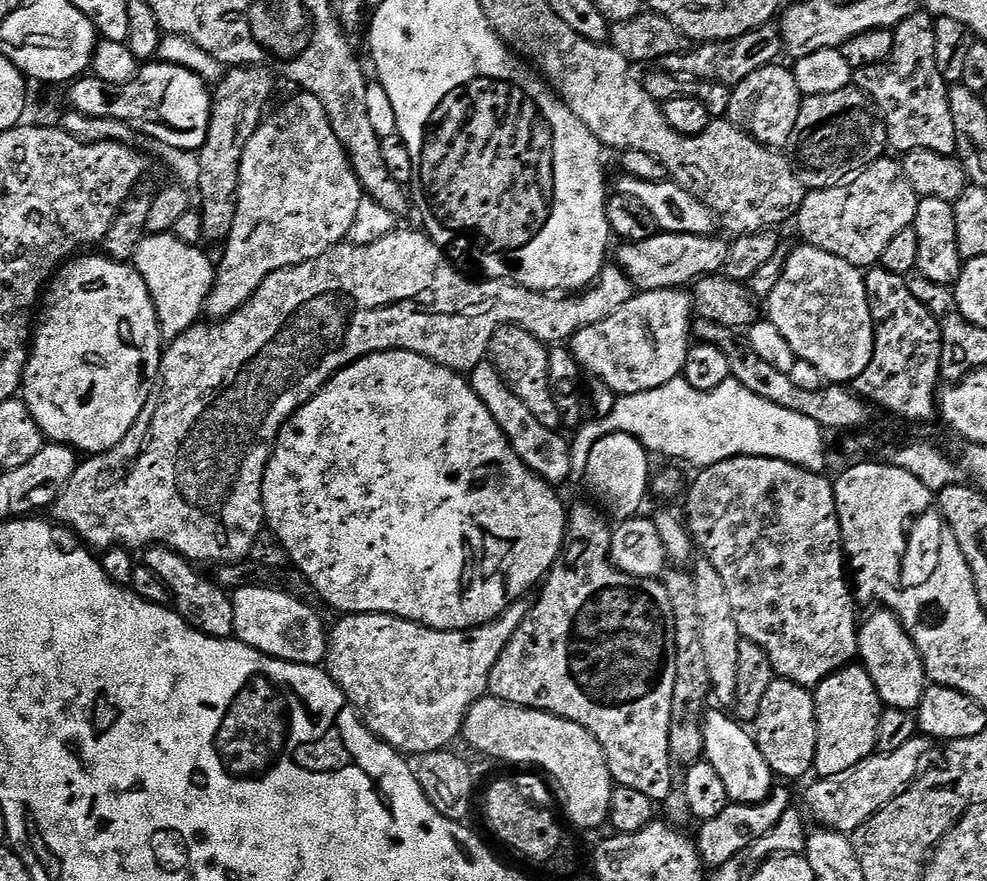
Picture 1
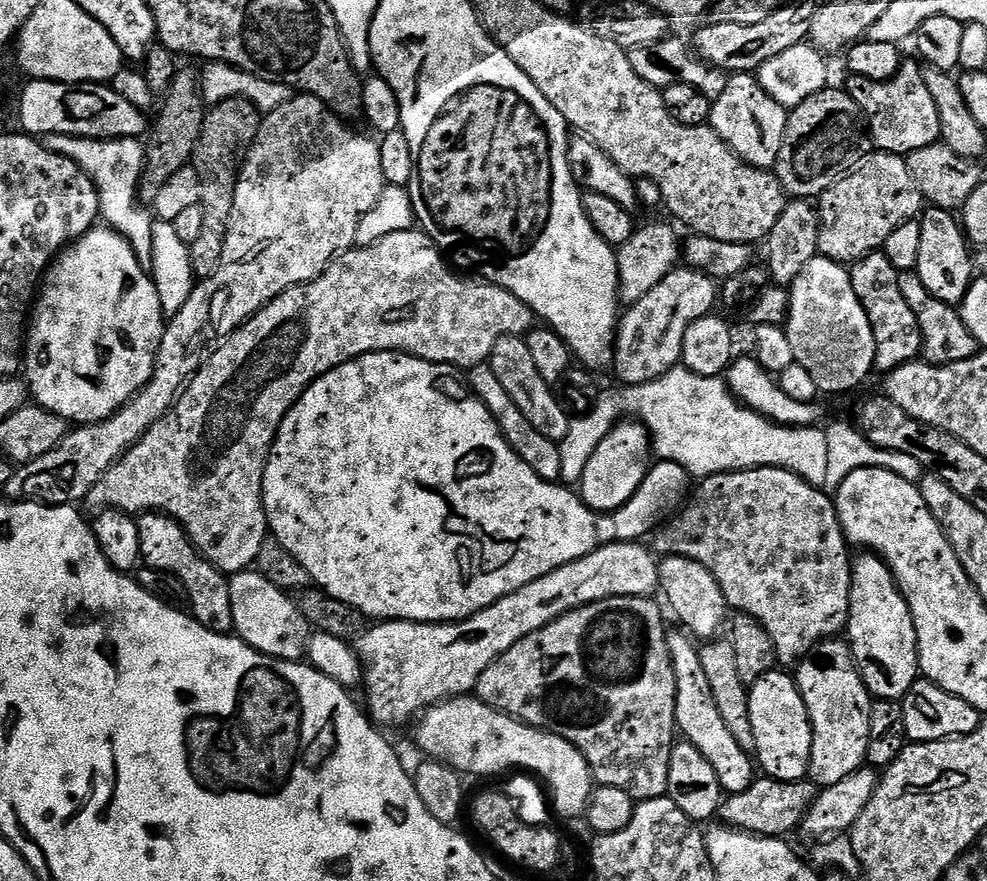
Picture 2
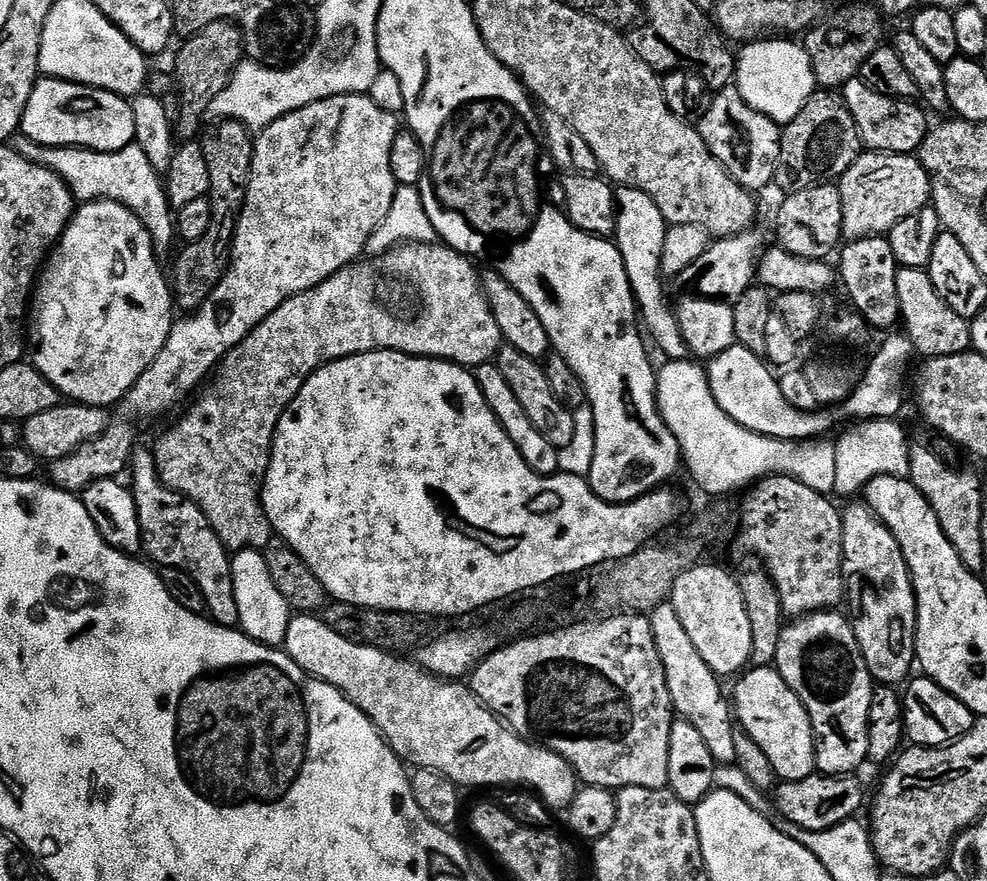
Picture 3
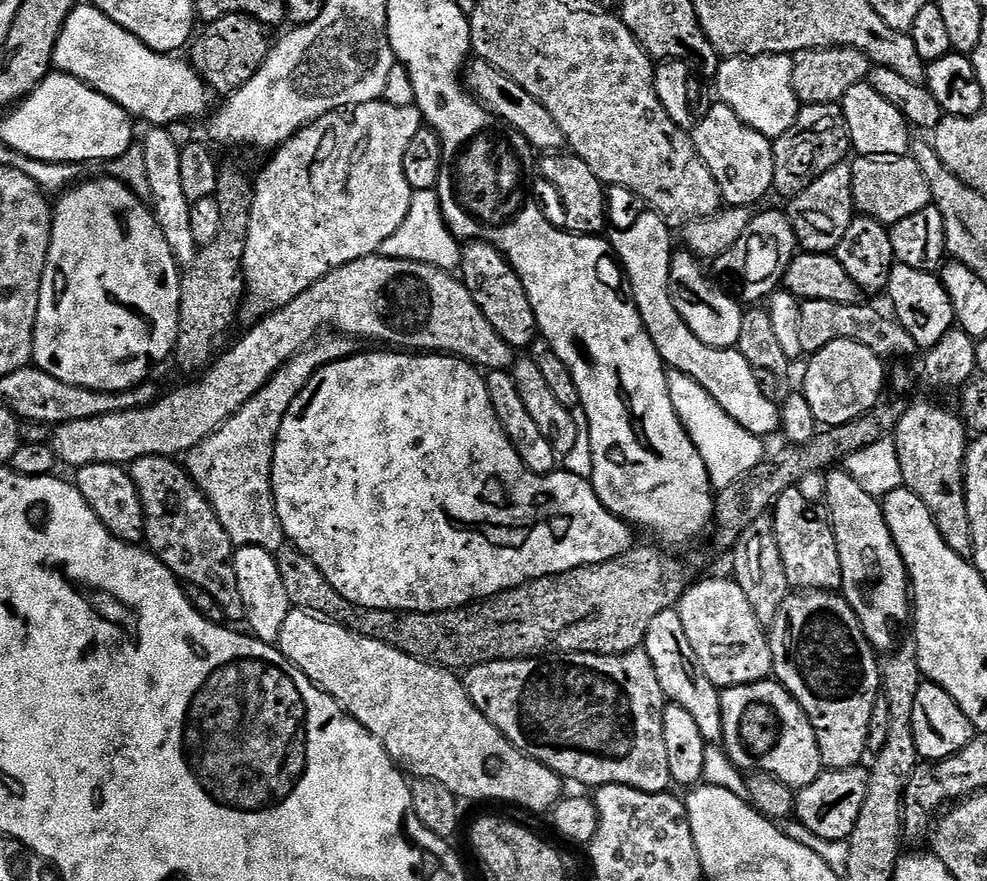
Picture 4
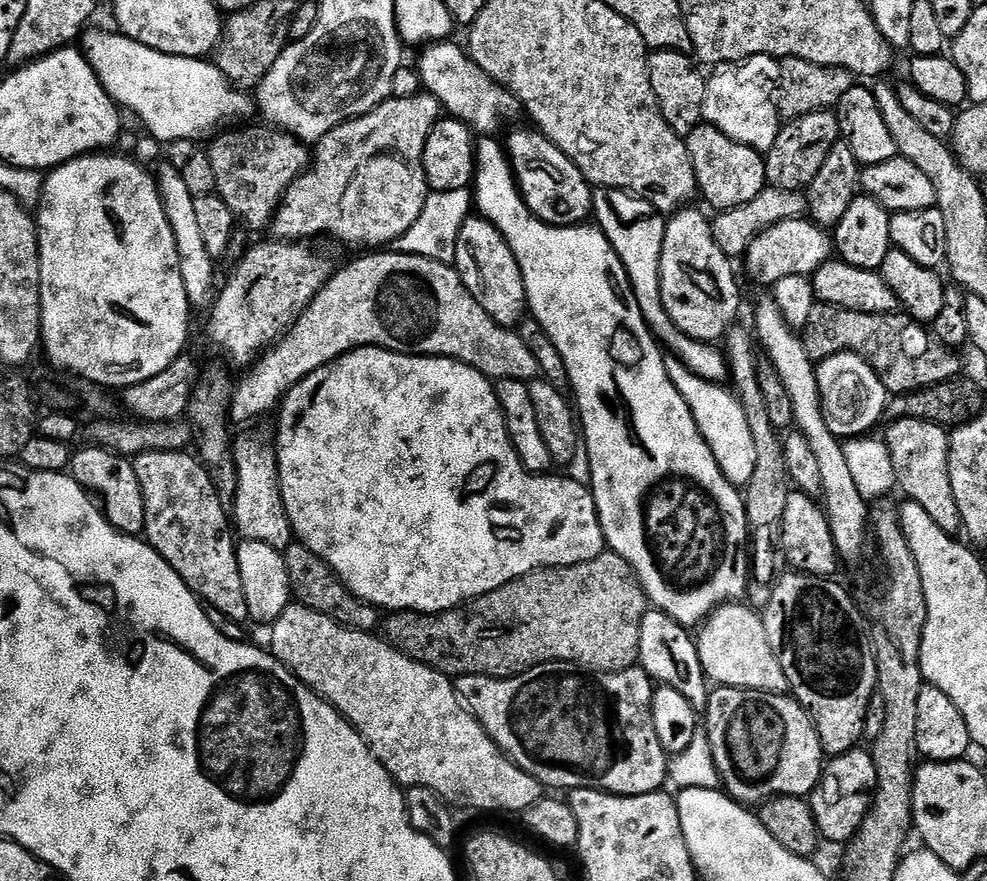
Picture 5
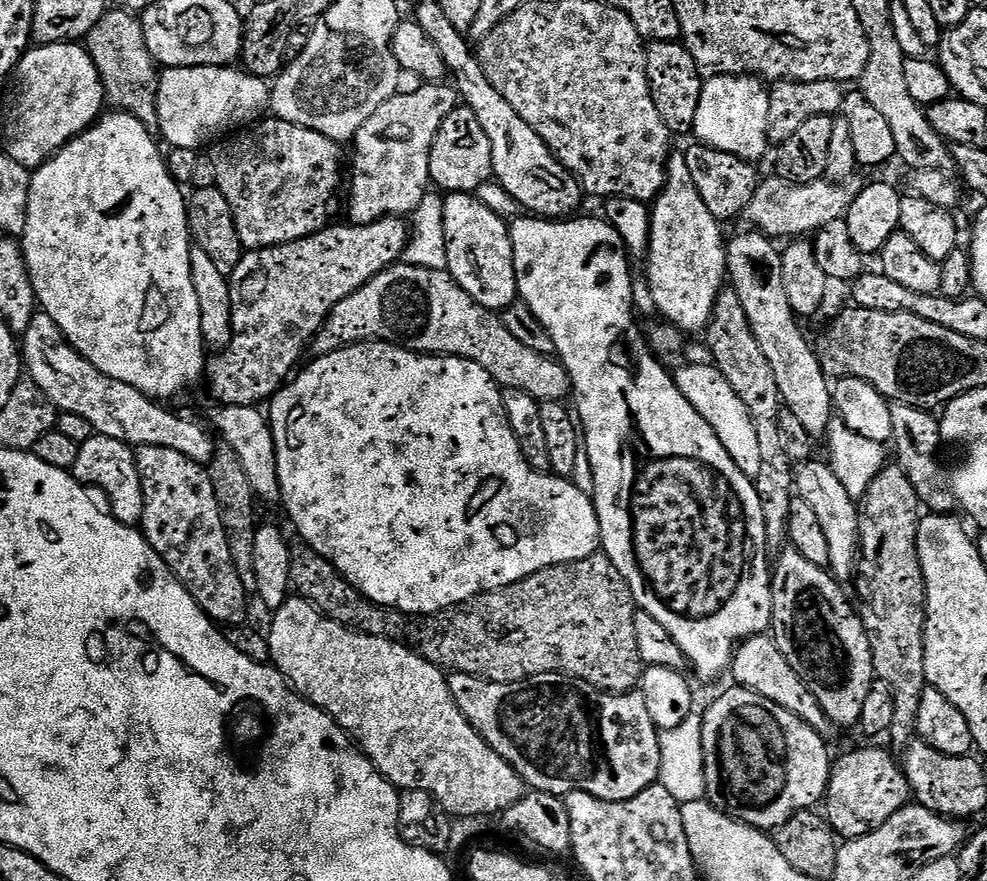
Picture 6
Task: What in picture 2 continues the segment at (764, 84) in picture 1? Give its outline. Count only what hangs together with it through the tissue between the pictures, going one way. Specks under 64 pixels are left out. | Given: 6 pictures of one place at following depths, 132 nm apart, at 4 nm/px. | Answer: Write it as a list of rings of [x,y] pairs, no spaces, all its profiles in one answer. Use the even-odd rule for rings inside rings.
[[[738,72],[724,81],[722,96],[712,101],[710,127],[722,138],[725,146],[740,160],[752,168],[775,169],[776,159],[782,150],[782,138],[786,134],[789,109],[783,108],[760,86],[755,75]]]

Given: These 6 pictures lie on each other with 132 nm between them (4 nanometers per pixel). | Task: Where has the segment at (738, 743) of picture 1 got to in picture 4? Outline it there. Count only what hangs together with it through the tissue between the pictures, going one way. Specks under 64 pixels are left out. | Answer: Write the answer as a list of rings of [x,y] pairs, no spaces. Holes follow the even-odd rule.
[[[677,609],[662,611],[657,618],[654,618],[644,643],[644,651],[654,662],[659,684],[664,690],[665,697],[671,703],[682,706],[684,710],[689,710],[702,732],[705,743],[721,743],[724,737],[721,720],[721,691],[704,672],[690,639],[686,635]]]

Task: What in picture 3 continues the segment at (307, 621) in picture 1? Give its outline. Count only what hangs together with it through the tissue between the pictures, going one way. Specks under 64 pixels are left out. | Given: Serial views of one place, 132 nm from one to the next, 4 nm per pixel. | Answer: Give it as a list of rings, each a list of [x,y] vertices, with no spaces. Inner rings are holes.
[[[255,548],[237,551],[232,556],[232,585],[234,598],[238,602],[239,631],[259,644],[279,649],[286,638],[288,623],[292,621],[294,612],[289,608],[286,598],[282,598],[282,590],[274,586],[274,578],[270,578],[267,555]]]

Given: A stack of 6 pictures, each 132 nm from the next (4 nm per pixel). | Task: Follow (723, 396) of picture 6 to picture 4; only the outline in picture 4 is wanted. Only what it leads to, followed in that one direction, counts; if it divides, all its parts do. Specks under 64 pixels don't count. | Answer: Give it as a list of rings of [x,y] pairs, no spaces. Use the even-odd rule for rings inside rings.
[[[669,371],[668,389],[670,402],[700,451],[700,457],[704,459],[709,481],[717,489],[723,490],[743,480],[762,463],[766,453],[760,445],[763,444],[761,437],[748,433],[734,418],[728,416],[726,410],[694,378],[682,372]]]

